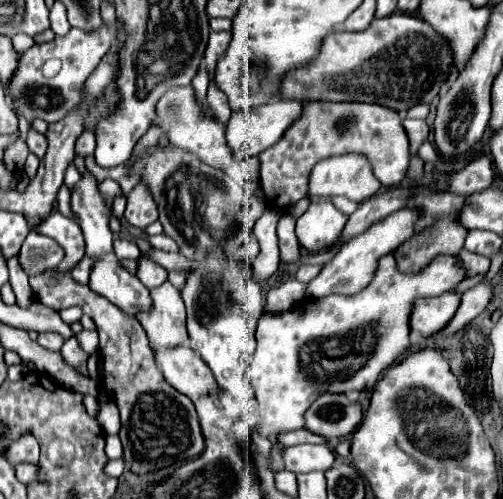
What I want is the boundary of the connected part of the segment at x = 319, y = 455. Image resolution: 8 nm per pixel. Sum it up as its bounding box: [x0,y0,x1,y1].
[284,445,336,473]

